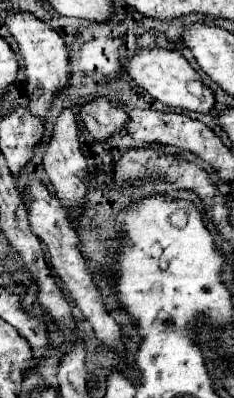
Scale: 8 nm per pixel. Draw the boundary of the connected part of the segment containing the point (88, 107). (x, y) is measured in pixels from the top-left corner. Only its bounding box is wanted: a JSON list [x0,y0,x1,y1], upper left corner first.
[79,95,127,141]

